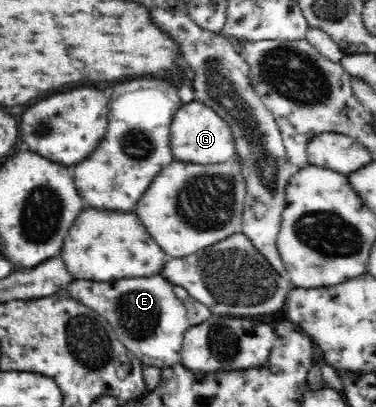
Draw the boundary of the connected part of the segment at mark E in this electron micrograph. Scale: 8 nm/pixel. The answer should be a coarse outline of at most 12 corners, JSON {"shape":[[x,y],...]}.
{"shape":[[162,277],[72,279],[144,365],[181,361],[191,326]]}

